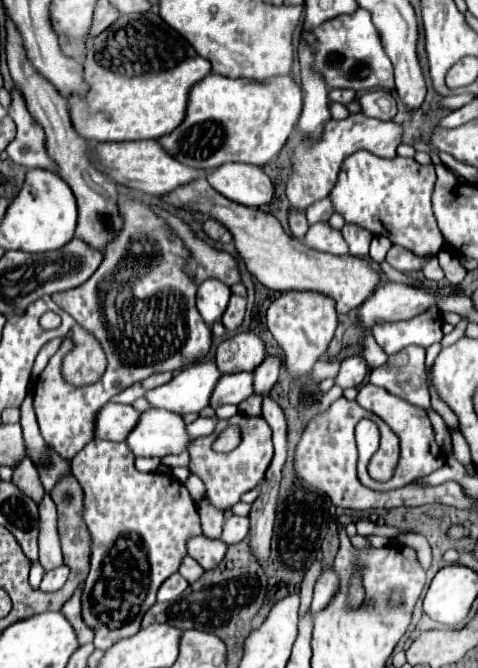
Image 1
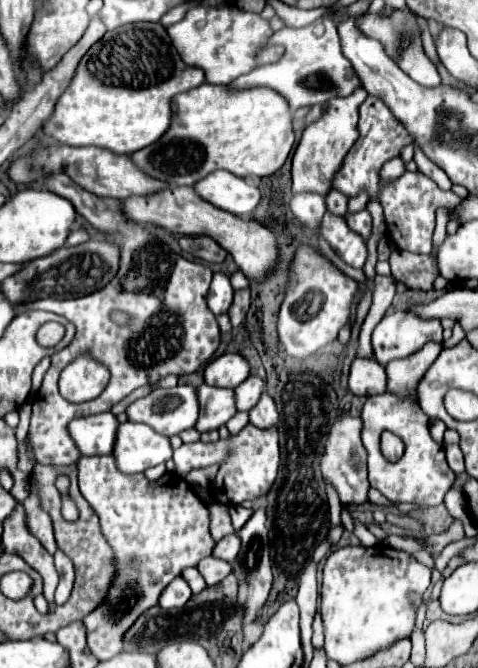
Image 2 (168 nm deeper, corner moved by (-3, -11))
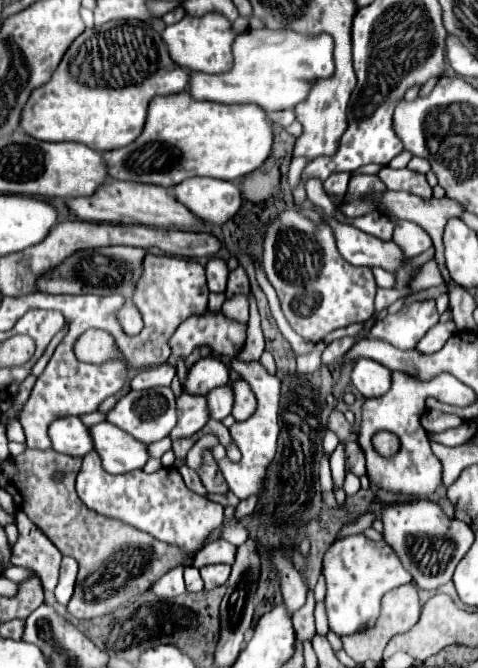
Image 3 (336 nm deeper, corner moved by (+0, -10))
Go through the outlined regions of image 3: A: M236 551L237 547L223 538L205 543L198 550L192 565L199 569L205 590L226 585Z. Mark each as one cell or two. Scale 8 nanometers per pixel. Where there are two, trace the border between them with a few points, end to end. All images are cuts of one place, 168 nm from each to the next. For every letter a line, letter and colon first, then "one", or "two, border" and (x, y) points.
A: two, border (230, 566), (224, 563), (212, 563), (203, 565), (199, 569)

